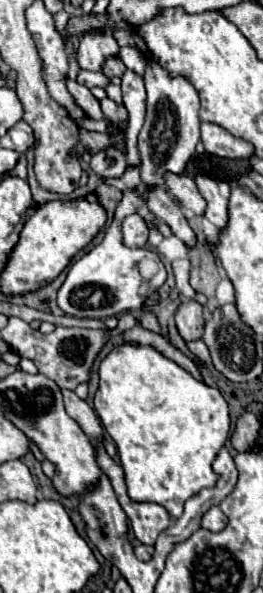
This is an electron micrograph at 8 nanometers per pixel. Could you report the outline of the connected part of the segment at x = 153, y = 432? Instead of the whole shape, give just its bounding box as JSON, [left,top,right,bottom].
[94,346,230,518]

